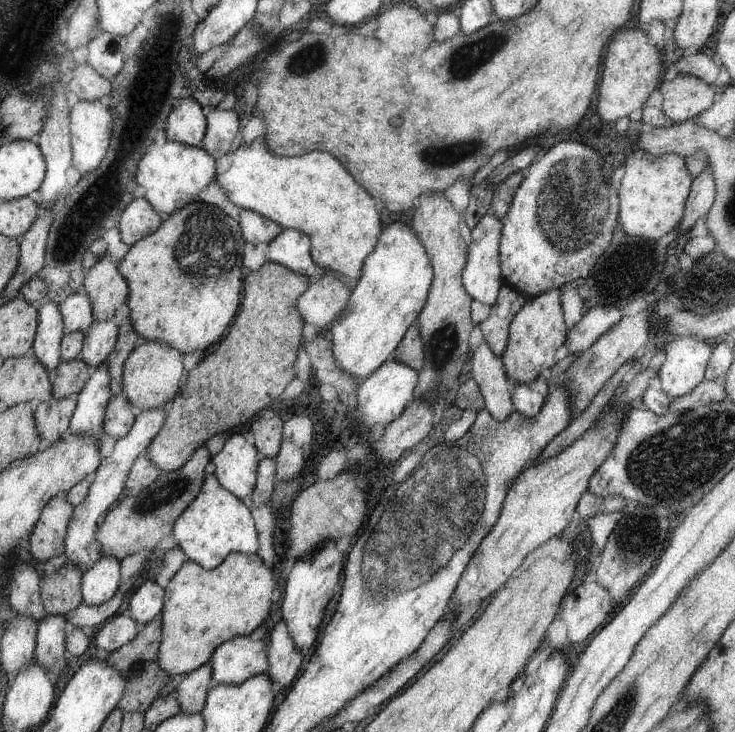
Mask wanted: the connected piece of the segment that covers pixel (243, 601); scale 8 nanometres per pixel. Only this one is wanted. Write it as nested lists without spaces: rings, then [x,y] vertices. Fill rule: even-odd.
[[[230,553],[216,568],[206,569],[200,563],[187,560],[177,570],[166,586],[160,586],[156,579],[150,578],[132,594],[130,614],[146,624],[158,615],[163,620],[163,640],[159,650],[159,665],[170,674],[188,674],[210,662],[218,646],[242,635],[252,636],[252,630],[268,618],[272,608],[272,594],[276,590],[274,572],[268,568],[258,555]]]

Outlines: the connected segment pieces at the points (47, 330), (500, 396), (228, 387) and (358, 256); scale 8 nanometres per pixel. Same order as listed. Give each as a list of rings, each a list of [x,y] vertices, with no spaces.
[[[54,301],[39,309],[39,328],[34,341],[34,356],[53,376],[63,361],[61,342],[65,336],[64,316]]]
[[[483,341],[471,352],[472,378],[479,384],[485,408],[496,420],[504,422],[512,411],[513,390],[503,360]]]
[[[267,260],[260,270],[246,272],[244,277],[243,302],[237,318],[225,337],[207,350],[197,367],[190,370],[188,389],[174,398],[172,410],[165,417],[165,425],[149,446],[146,456],[164,474],[181,469],[214,434],[232,431],[232,428],[242,422],[242,418],[250,420],[260,410],[270,406],[294,380],[294,364],[297,364],[299,350],[303,346],[302,326],[305,322],[299,310],[298,299],[308,289],[308,275],[302,276],[287,266]]]
[[[257,137],[252,144],[239,141],[234,149],[232,164],[217,178],[226,190],[228,198],[236,206],[259,212],[284,229],[296,229],[306,233],[312,242],[312,257],[319,267],[340,276],[350,286],[360,280],[365,262],[377,248],[380,232],[380,216],[372,196],[354,182],[346,168],[328,152],[310,152],[300,158],[282,158],[275,155],[265,144],[265,137]]]

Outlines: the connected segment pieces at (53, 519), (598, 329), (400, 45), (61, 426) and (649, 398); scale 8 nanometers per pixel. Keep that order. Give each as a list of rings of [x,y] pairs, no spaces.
[[[95,473],[89,474],[68,493],[52,498],[45,506],[30,537],[31,554],[36,560],[48,565],[62,558],[62,552],[65,552],[66,528],[69,528],[70,516],[73,516],[72,506],[78,506],[85,501],[95,478]]]
[[[618,306],[592,307],[582,320],[570,329],[565,353],[576,354],[590,348],[603,334],[620,322],[623,317],[621,310]]]
[[[396,4],[387,7],[378,15],[378,29],[374,32],[376,38],[382,38],[382,43],[390,47],[396,54],[420,55],[432,43],[432,24],[426,22],[424,14],[408,4]]]
[[[76,396],[58,400],[42,401],[36,411],[38,434],[42,435],[48,446],[53,445],[63,432],[69,430],[69,424],[75,409]]]
[[[675,337],[672,342],[666,344],[663,349],[666,354],[664,364],[661,366],[657,376],[660,377],[661,390],[648,388],[642,397],[642,402],[648,410],[654,411],[654,414],[665,415],[669,412],[671,402],[676,397],[681,397],[691,390],[697,388],[705,380],[705,370],[708,360],[712,360],[712,348],[702,339],[694,337]]]

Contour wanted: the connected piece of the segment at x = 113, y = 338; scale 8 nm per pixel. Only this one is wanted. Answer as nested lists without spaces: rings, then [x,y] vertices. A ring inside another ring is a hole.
[[[94,321],[84,332],[82,359],[93,370],[104,365],[110,354],[115,350],[118,342],[120,328],[109,321]]]

